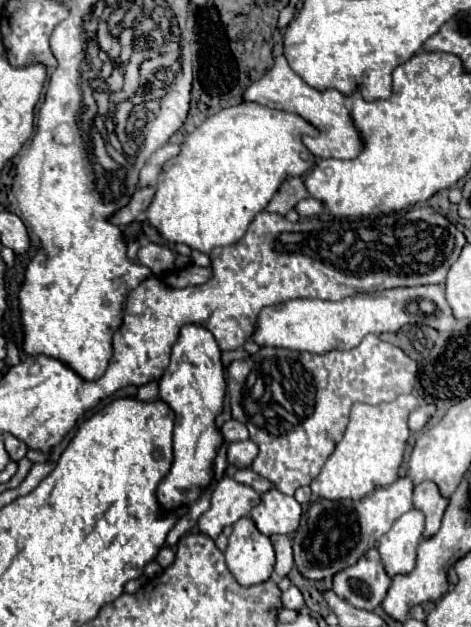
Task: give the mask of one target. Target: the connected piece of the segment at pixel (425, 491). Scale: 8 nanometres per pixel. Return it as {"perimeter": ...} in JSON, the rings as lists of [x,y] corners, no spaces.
{"perimeter":[[[422,481],[420,485],[416,485],[414,505],[416,505],[416,509],[424,511],[424,515],[426,515],[426,529],[424,529],[426,537],[434,535],[440,529],[448,503],[450,503],[450,499],[440,493],[440,489],[434,481]]]}

